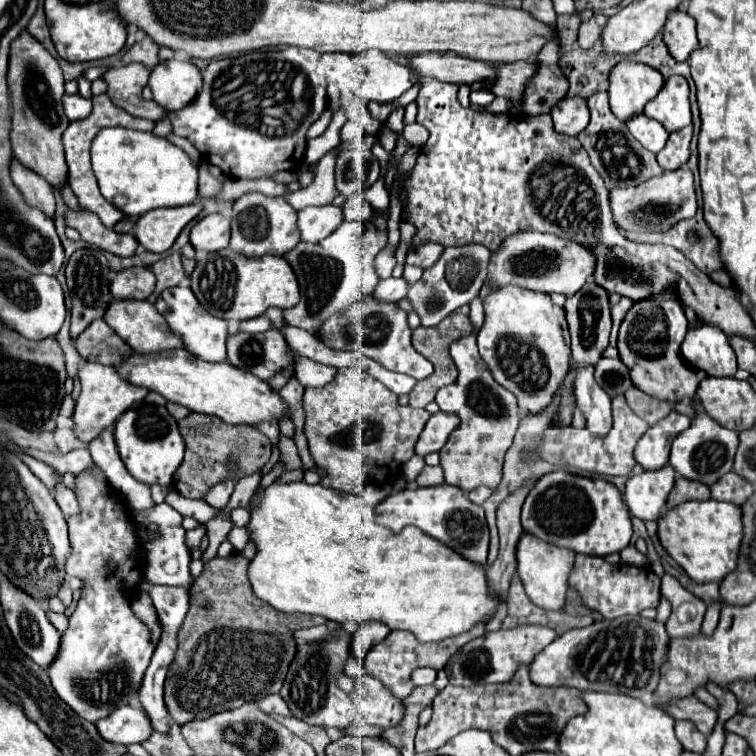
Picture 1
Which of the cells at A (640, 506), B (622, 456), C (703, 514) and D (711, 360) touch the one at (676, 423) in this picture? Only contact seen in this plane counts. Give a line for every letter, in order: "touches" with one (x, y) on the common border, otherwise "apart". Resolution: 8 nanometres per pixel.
A: touches (657, 468)
B: touches (636, 443)
C: apart
D: apart

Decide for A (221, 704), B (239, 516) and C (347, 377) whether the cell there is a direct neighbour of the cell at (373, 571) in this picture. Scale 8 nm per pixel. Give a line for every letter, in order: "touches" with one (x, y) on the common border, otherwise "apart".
A: touches (273, 606)
B: touches (249, 517)
C: touches (338, 490)

